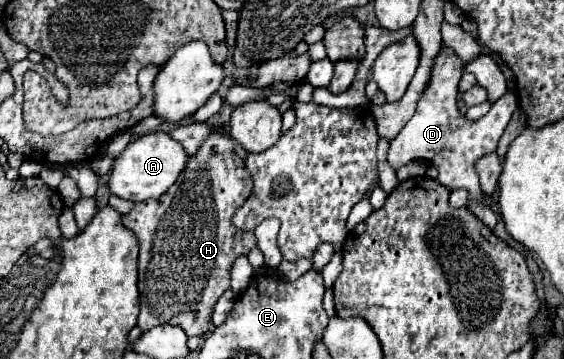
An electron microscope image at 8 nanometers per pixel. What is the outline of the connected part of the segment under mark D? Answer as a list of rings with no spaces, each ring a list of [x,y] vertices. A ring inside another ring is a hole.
[[[442,49],[436,57],[430,83],[426,93],[418,101],[416,115],[404,125],[404,129],[390,141],[390,149],[386,155],[388,165],[396,171],[414,159],[424,159],[438,167],[438,183],[446,185],[448,189],[466,189],[468,191],[468,209],[478,217],[488,229],[494,229],[498,223],[496,213],[482,203],[482,189],[478,183],[478,175],[474,173],[474,161],[486,153],[496,149],[496,143],[506,129],[512,113],[518,109],[518,95],[516,91],[506,91],[494,105],[488,115],[477,121],[468,121],[464,115],[458,113],[456,107],[456,93],[458,81],[462,77],[462,61],[450,51]]]

